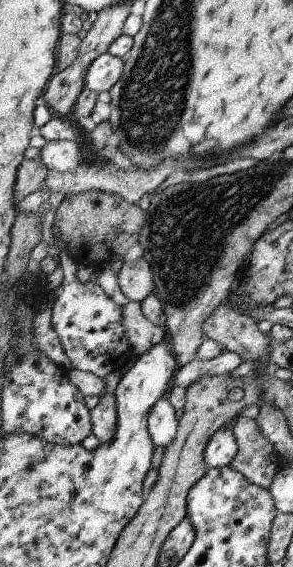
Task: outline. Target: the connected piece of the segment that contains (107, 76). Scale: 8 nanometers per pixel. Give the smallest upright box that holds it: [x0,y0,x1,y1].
[85,52,124,94]

